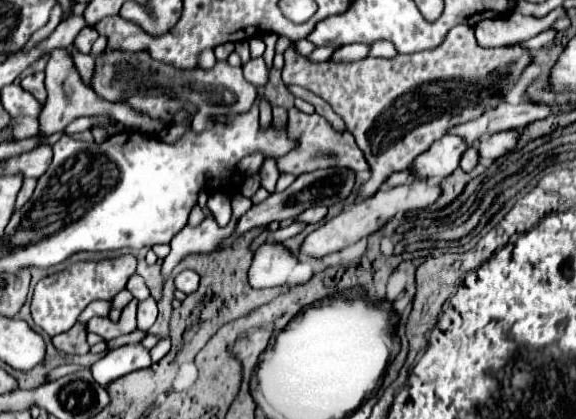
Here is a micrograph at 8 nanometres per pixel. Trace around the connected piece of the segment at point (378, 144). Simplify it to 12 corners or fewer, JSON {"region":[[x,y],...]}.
{"region":[[455,26],[433,50],[311,62],[371,164],[361,196],[449,128],[493,110],[531,64]]}

